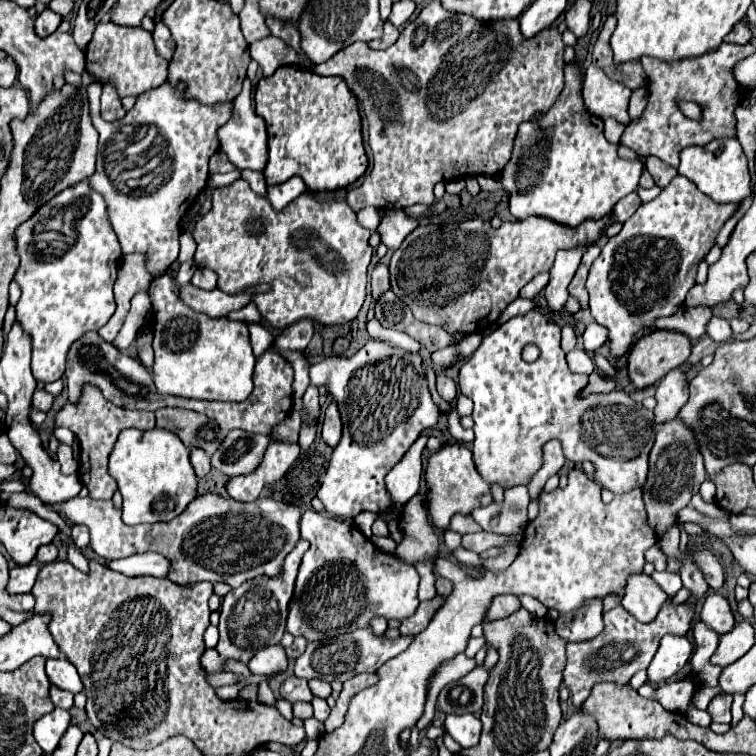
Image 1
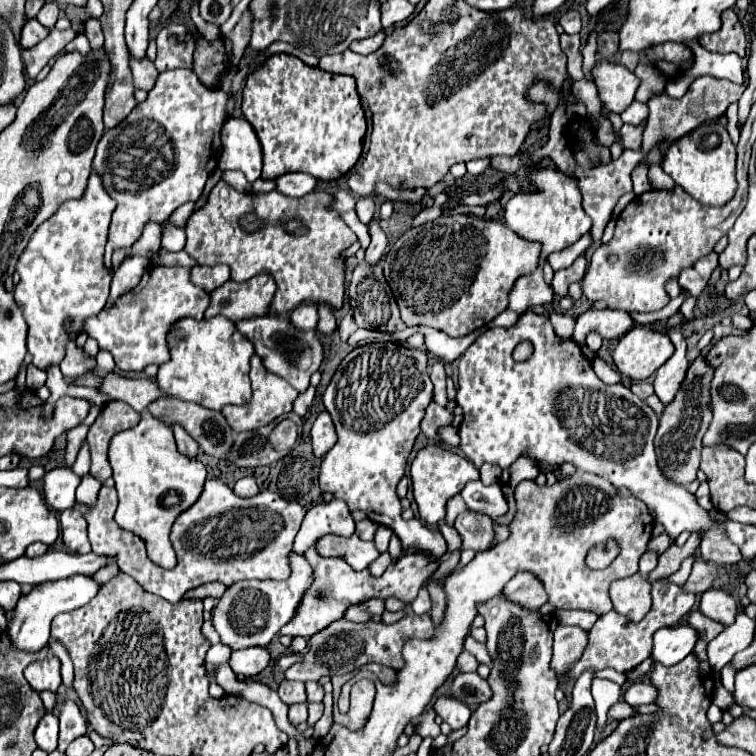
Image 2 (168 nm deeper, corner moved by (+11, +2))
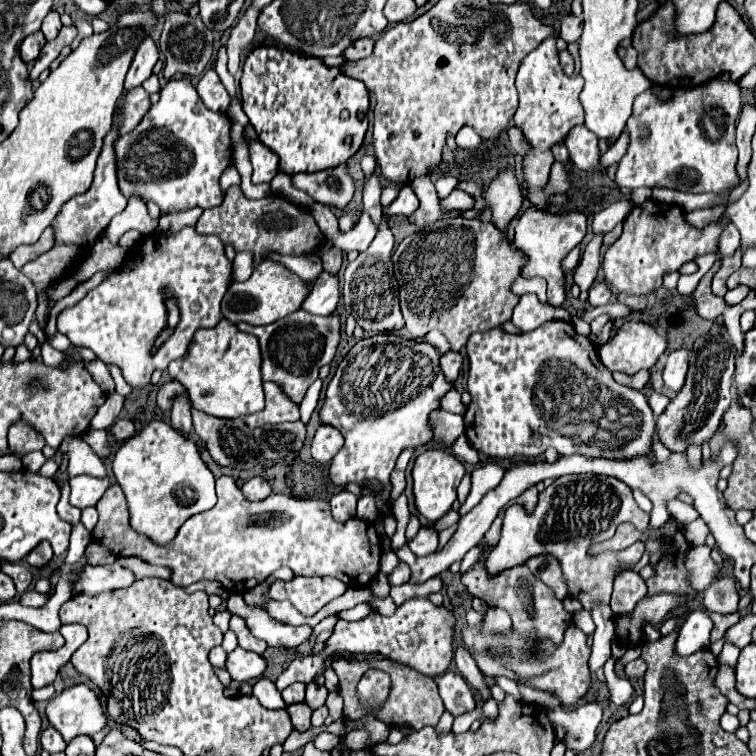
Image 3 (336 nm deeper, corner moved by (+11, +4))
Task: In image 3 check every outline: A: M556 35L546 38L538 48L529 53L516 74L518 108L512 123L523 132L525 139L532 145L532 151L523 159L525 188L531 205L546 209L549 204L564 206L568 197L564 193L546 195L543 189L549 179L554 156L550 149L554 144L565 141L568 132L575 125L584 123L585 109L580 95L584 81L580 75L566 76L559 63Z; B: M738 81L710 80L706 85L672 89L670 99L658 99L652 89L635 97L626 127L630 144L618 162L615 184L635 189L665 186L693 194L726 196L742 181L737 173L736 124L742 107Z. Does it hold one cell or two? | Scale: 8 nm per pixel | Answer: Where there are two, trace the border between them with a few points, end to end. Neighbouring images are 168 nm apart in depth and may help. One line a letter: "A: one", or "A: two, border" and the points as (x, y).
A: one
B: one

